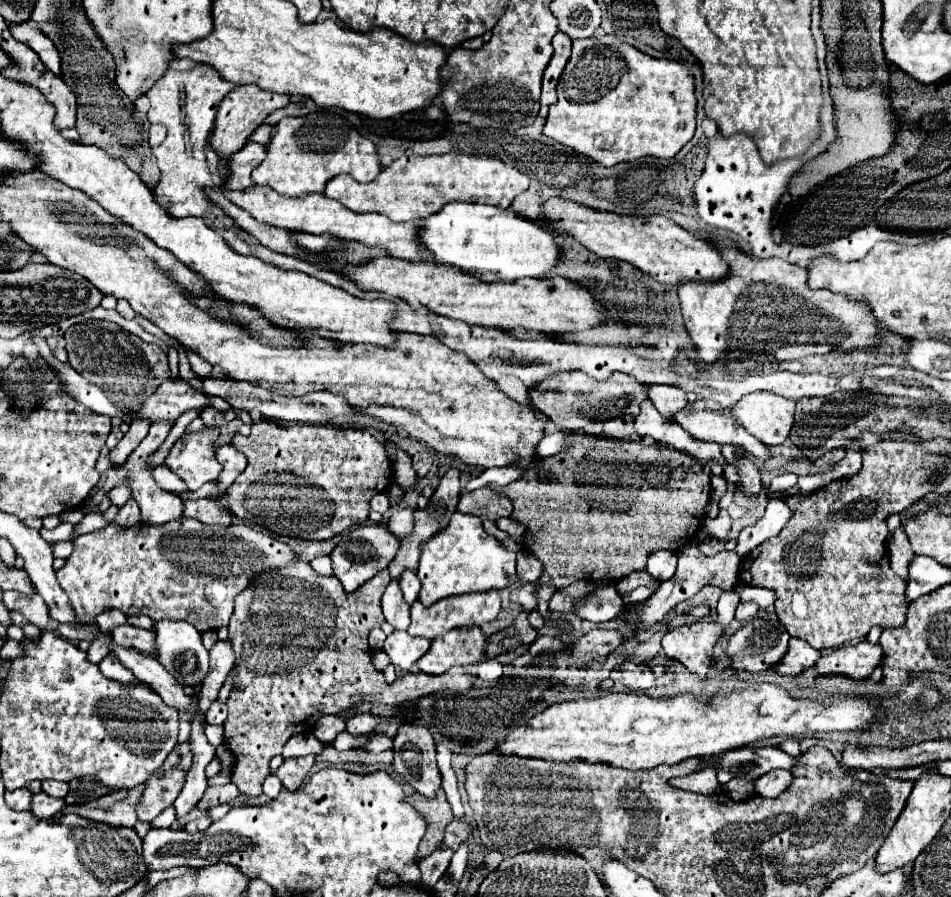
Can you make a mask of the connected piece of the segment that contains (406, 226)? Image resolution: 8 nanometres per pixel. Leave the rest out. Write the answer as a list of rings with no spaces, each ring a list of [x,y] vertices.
[[[221,182],[221,186],[223,186],[221,190],[225,192],[225,196],[233,204],[247,210],[259,222],[265,222],[271,226],[281,226],[287,230],[301,228],[303,232],[311,232],[311,234],[331,232],[343,240],[357,240],[365,246],[381,246],[393,258],[427,260],[427,256],[423,256],[423,252],[419,252],[419,246],[415,244],[415,222],[395,224],[387,216],[381,216],[381,214],[355,214],[355,212],[347,210],[343,204],[339,204],[327,196],[305,196],[305,198],[295,200],[295,198],[285,198],[285,196],[277,194],[273,188],[267,188],[267,186],[253,186],[249,190],[241,190],[241,192],[227,190],[223,182]]]

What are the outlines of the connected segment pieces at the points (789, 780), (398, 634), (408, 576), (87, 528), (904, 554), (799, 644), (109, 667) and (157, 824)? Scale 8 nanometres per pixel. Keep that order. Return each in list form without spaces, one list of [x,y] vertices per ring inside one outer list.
[[[771,770],[757,778],[755,792],[765,798],[775,798],[793,784],[793,774],[789,770]]]
[[[395,630],[391,636],[387,636],[383,650],[389,654],[391,664],[407,670],[429,650],[429,646],[431,646],[429,638],[413,638],[403,630]]]
[[[403,572],[399,586],[401,586],[403,598],[405,598],[405,602],[407,602],[407,604],[413,604],[413,602],[419,598],[421,582],[419,582],[419,578],[417,578],[413,572]]]
[[[87,514],[87,516],[83,516],[83,520],[77,524],[77,528],[75,528],[75,532],[73,532],[73,538],[81,536],[81,534],[87,534],[87,532],[93,532],[93,530],[97,530],[97,528],[105,528],[105,526],[107,526],[107,524],[105,524],[105,520],[103,520],[101,514]]]
[[[895,530],[891,534],[889,558],[891,558],[893,572],[899,572],[899,576],[903,576],[905,580],[907,580],[907,564],[911,562],[911,556],[915,556],[915,554],[911,552],[911,544],[909,544],[907,536],[903,536],[901,530]]]
[[[791,638],[789,652],[785,654],[785,660],[779,666],[775,666],[775,672],[783,674],[783,676],[801,674],[803,670],[811,668],[819,660],[819,656],[821,656],[821,652],[815,650],[815,648],[811,648],[801,638]]]
[[[105,656],[101,662],[99,662],[99,668],[101,672],[111,678],[111,680],[119,680],[121,684],[137,684],[139,680],[135,680],[135,676],[131,676],[131,672],[127,672],[127,668],[123,668],[119,664],[119,660],[115,660],[115,656]]]
[[[171,806],[171,808],[163,810],[163,812],[151,822],[151,826],[153,826],[153,828],[167,828],[167,826],[173,824],[175,818],[177,818],[177,816],[175,816],[175,810],[173,810],[173,806]]]

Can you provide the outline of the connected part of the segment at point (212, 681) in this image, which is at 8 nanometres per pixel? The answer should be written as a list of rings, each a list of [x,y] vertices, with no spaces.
[[[217,642],[209,652],[209,674],[205,676],[203,688],[199,692],[199,712],[207,714],[209,706],[215,702],[219,688],[223,686],[227,674],[235,664],[235,656],[229,642]]]

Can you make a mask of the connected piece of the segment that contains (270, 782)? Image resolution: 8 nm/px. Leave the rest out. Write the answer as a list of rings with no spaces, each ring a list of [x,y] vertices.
[[[269,774],[263,782],[263,793],[270,799],[275,799],[282,789],[282,783],[275,774]]]

